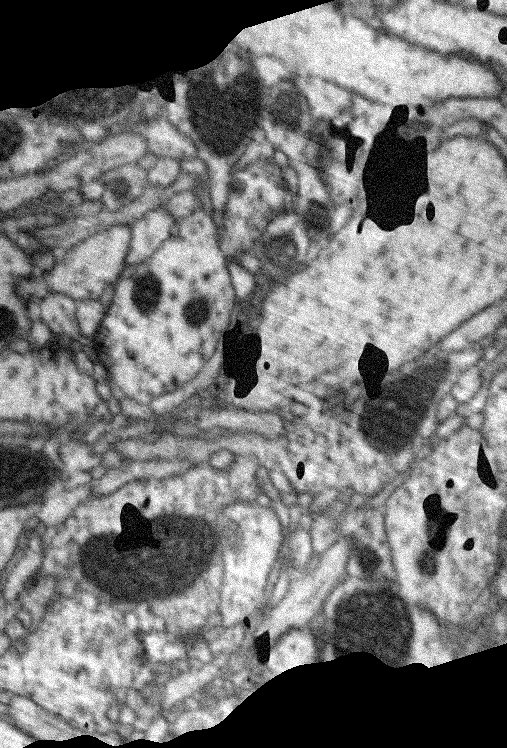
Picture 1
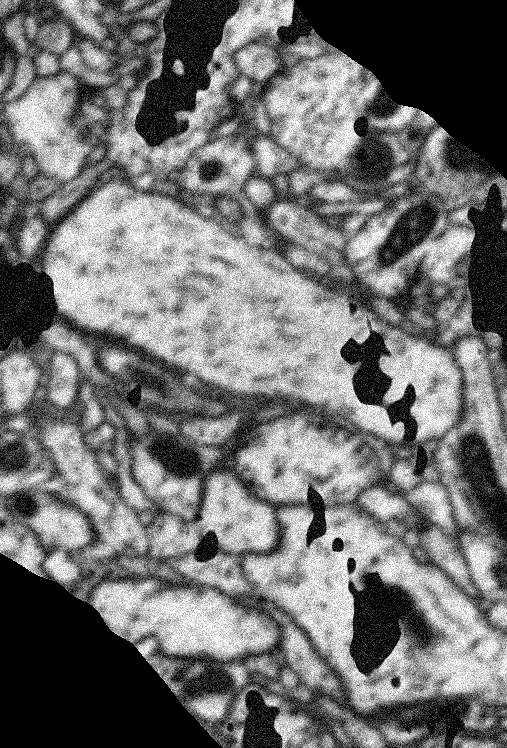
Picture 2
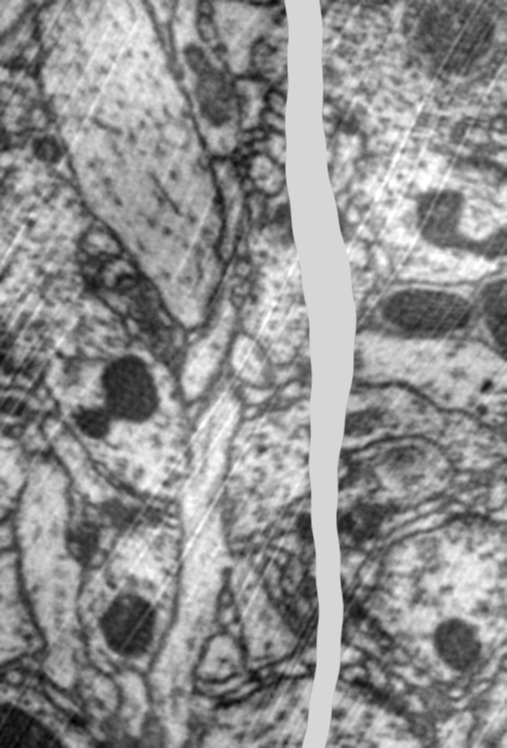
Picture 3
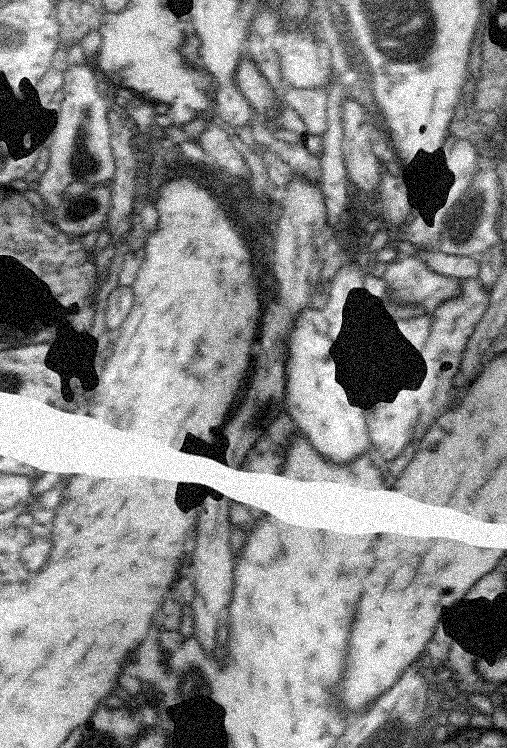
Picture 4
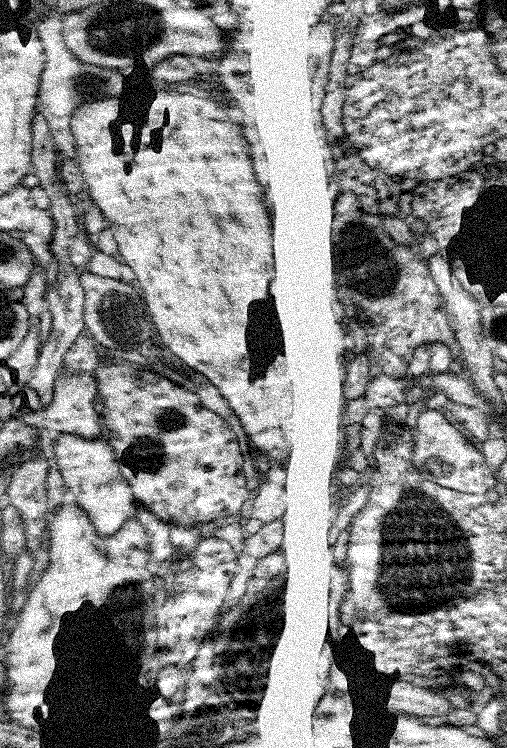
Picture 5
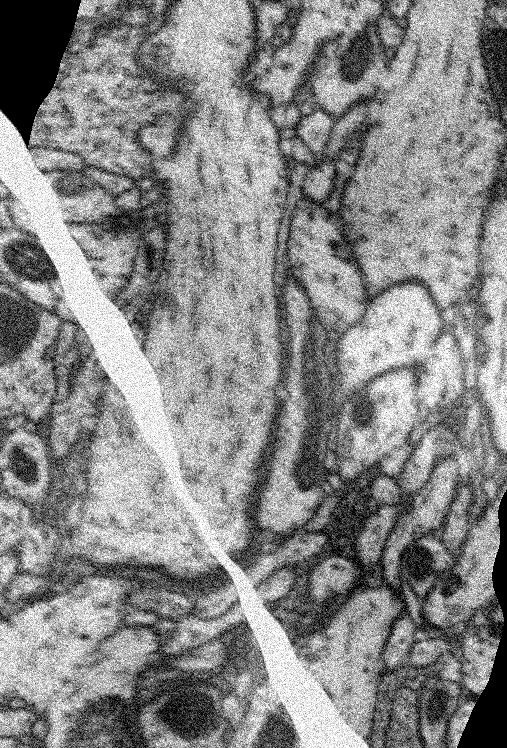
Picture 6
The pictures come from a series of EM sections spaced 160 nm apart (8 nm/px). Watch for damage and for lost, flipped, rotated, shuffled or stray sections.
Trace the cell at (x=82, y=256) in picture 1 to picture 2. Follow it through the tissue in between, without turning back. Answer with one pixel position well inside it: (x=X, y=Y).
(x=233, y=518)

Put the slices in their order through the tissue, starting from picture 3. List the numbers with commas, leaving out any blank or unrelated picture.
3, 1, 5, 2, 6, 4

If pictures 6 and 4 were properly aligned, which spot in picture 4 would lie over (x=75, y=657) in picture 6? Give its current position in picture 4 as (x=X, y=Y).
(x=215, y=58)

